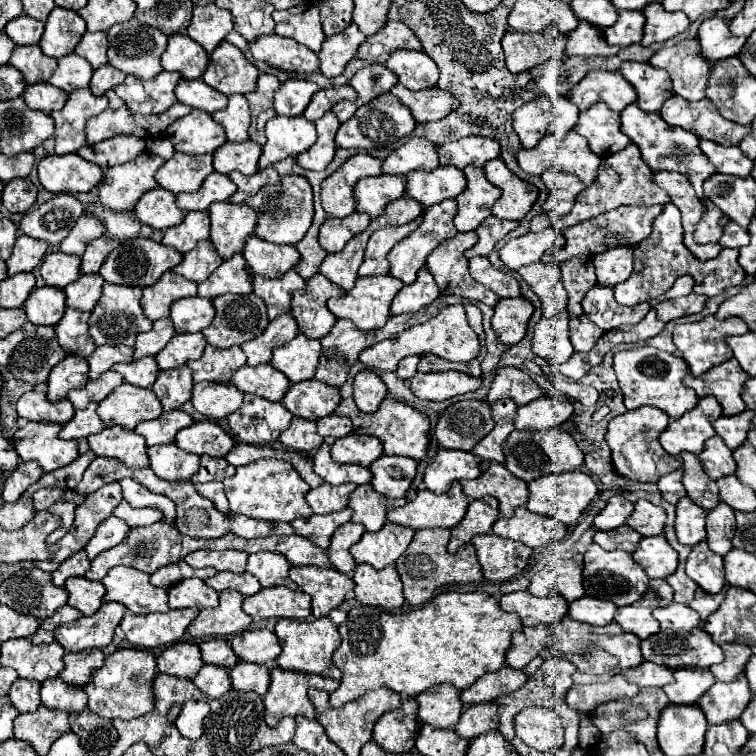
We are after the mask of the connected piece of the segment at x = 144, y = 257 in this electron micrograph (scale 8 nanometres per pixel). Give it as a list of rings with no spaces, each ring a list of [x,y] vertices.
[[[130,238],[130,240],[120,242],[120,246],[108,254],[106,262],[100,268],[100,276],[112,284],[148,288],[148,286],[154,286],[162,278],[164,272],[172,270],[180,262],[182,262],[182,254],[178,250],[172,250],[150,238]]]

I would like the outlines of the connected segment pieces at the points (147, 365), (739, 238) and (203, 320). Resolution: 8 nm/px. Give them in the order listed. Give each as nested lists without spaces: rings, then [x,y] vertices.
[[[152,356],[130,362],[130,364],[116,364],[112,366],[112,370],[122,374],[124,382],[134,384],[138,388],[150,388],[158,378],[158,364]]]
[[[728,222],[724,226],[724,234],[718,242],[724,248],[742,248],[748,244],[748,238],[750,238],[748,230],[744,230],[742,226],[736,226],[736,222]]]
[[[182,298],[170,308],[170,318],[176,332],[202,332],[214,318],[214,306],[210,298]]]

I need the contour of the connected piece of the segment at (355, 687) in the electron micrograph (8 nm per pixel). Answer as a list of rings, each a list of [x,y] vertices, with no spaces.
[[[442,592],[422,608],[408,614],[388,614],[380,608],[366,606],[352,608],[348,612],[348,620],[342,622],[338,628],[342,644],[334,652],[332,660],[342,672],[342,682],[340,688],[330,694],[330,704],[334,708],[356,700],[368,690],[376,690],[382,686],[398,692],[402,698],[414,698],[420,692],[444,682],[450,682],[458,690],[464,690],[486,672],[494,672],[504,666],[504,656],[512,642],[512,634],[514,630],[522,630],[522,622],[520,618],[516,618],[516,614],[500,610],[498,600],[486,592]]]

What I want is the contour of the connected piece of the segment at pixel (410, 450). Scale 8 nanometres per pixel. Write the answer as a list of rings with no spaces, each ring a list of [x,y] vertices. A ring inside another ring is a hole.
[[[384,398],[382,404],[376,412],[384,410],[384,454],[424,460],[428,456],[428,416],[392,398]]]

